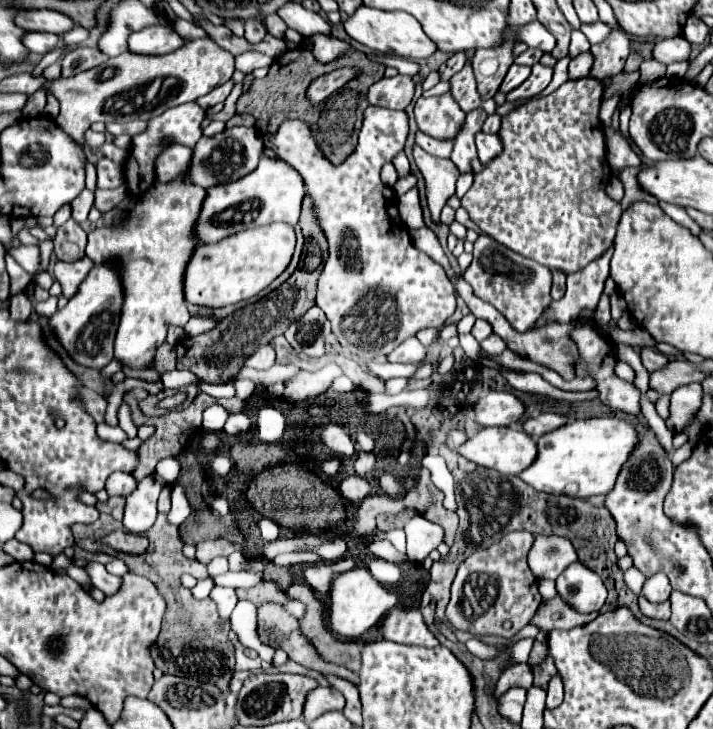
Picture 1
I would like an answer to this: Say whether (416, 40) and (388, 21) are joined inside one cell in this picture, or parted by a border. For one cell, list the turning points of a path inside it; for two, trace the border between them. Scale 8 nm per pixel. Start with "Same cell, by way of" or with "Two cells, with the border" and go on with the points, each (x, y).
Same cell, by way of (404, 27)

